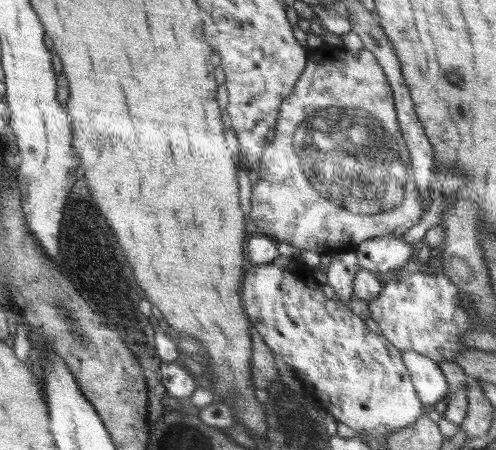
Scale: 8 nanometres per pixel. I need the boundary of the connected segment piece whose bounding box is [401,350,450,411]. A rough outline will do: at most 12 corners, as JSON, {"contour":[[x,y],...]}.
{"contour":[[401,354],[423,408],[450,391],[439,363]]}

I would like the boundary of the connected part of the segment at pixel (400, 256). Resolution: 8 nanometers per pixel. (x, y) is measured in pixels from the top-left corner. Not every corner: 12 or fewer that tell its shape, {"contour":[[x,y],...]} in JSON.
{"contour":[[395,237],[355,248],[359,266],[372,272],[409,270],[412,244]]}

